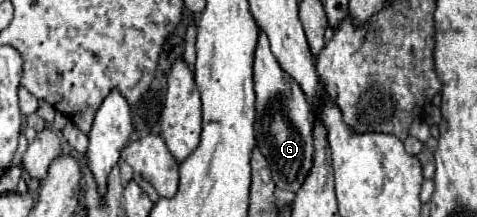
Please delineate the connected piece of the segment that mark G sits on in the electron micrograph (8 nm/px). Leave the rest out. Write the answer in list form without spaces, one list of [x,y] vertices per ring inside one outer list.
[[[265,33],[259,35],[253,73],[255,73],[253,81],[255,81],[255,93],[257,93],[257,121],[255,121],[257,147],[269,161],[275,185],[297,193],[313,167],[315,149],[313,149],[311,105],[307,103],[299,85],[281,71],[279,63],[275,61],[269,49],[269,41]]]

